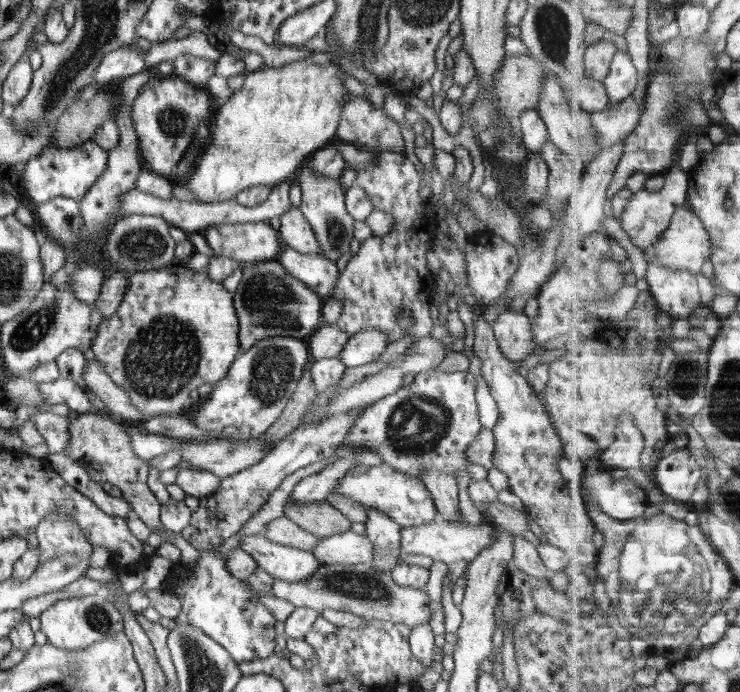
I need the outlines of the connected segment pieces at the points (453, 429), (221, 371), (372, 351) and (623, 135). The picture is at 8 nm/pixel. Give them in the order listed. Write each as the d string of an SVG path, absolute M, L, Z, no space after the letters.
M437 369L420 372L407 386L400 386L396 392L373 402L364 409L350 427L343 439L350 446L366 446L376 453L386 465L420 479L427 468L445 470L456 478L458 470L466 470L471 481L476 482L486 478L488 470L483 466L469 461L467 448L483 429L475 399L476 381L470 371L441 372Z
M175 262L161 269L134 272L127 274L127 291L121 300L116 312L106 319L102 319L98 327L98 336L92 346L95 358L101 362L105 372L124 392L128 395L130 402L146 417L152 415L170 414L180 415L182 411L191 404L190 392L196 390L201 384L210 383L214 386L219 380L227 375L229 366L234 362L236 355L240 353L238 343L239 324L236 309L233 305L233 293L226 290L222 283L210 279L207 271L196 272L190 270L182 263Z
M369 328L352 335L338 357L347 369L364 366L377 360L390 342L392 340L389 340L389 336L383 330Z
M636 96L615 104L610 110L592 113L600 133L601 148L610 148L627 139L640 127L645 110Z

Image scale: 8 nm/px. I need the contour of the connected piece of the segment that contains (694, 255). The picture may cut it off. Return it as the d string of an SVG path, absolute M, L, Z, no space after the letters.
M680 207L675 215L672 226L667 230L666 234L659 240L659 244L655 249L651 250L649 260L651 262L659 262L662 266L671 266L678 269L690 269L693 273L699 273L704 270L704 264L708 262L708 258L712 260L715 254L715 243L708 230L703 218L700 218L694 210L686 210Z

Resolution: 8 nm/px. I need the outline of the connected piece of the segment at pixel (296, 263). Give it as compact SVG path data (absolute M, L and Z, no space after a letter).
M286 244L278 261L288 274L307 284L319 297L333 293L339 277L336 262L314 253L304 254Z

